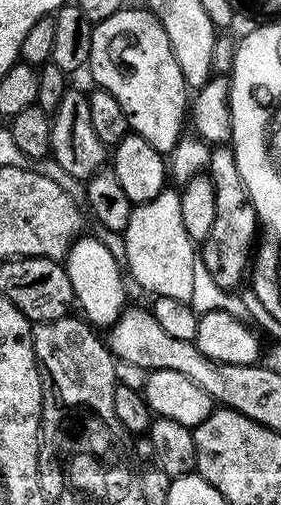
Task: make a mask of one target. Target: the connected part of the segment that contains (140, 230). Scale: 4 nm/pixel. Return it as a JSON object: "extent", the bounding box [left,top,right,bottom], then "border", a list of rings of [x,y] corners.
{"extent":[123,187,199,302],"border":[[[171,187],[165,188],[164,191],[161,191],[161,193],[153,198],[149,202],[141,203],[141,204],[136,204],[133,208],[133,211],[131,213],[131,219],[128,221],[127,229],[125,232],[123,232],[123,241],[124,241],[124,264],[126,267],[126,270],[129,271],[132,275],[132,277],[135,279],[136,283],[143,289],[151,292],[152,296],[165,296],[165,297],[173,297],[175,300],[183,300],[185,302],[190,302],[192,300],[192,295],[195,291],[195,285],[197,283],[197,271],[199,275],[199,269],[197,266],[197,249],[194,243],[194,240],[189,238],[187,236],[187,231],[183,226],[183,213],[182,213],[182,201],[180,197],[180,192],[178,190],[174,191],[172,190]]]}

